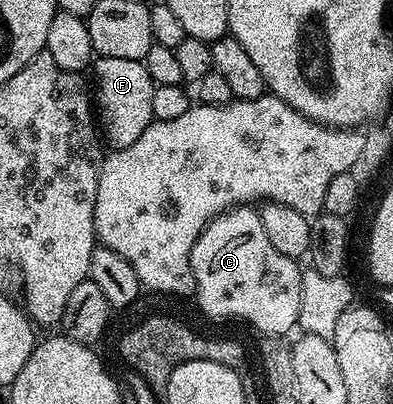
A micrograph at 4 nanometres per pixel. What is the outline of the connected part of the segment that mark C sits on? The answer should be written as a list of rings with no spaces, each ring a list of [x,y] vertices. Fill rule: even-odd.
[[[237,207],[227,213],[219,213],[198,235],[190,263],[196,280],[194,300],[208,317],[237,317],[253,325],[260,335],[285,335],[297,328],[300,320],[301,266],[293,258],[282,255],[270,243],[262,228],[259,212],[252,207]]]

